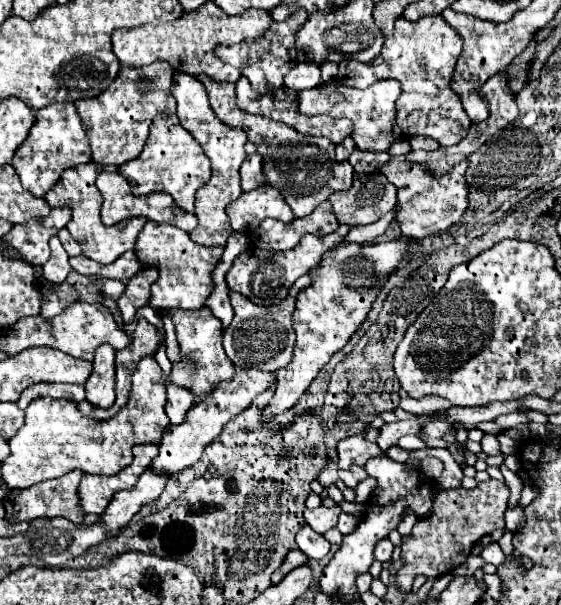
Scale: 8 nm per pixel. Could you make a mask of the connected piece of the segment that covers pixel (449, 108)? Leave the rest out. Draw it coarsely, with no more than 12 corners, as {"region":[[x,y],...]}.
{"region":[[441,16],[399,18],[381,54],[337,80],[399,80],[405,136],[453,146],[471,126],[449,88],[461,36]]}

